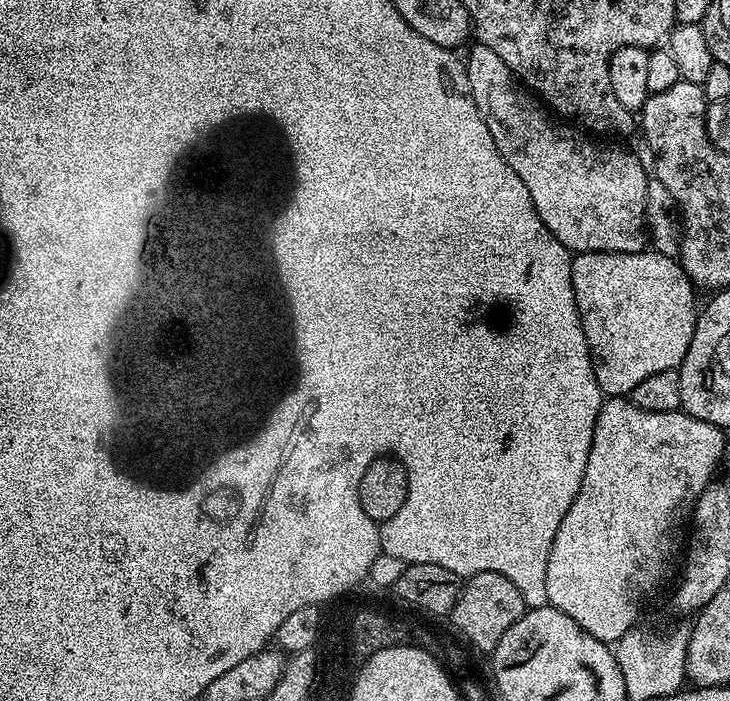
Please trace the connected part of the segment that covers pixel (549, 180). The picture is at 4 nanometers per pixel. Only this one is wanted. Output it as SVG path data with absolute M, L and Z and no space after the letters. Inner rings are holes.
M479 42L473 45L468 52L468 60L466 56L466 67L468 85L478 106L478 114L482 114L482 122L486 122L490 138L494 138L494 146L498 146L502 158L506 158L510 170L514 170L514 174L522 178L526 190L530 190L534 210L538 210L538 218L542 218L550 234L554 234L554 238L558 238L558 242L562 242L562 246L566 246L573 254L582 252L630 254L645 251L648 214L646 186L650 176L649 173L644 173L639 158L623 152L620 148L603 148L602 145L595 144L600 142L585 138L575 127L553 118L546 111L545 105L517 80L510 66L506 66L506 62L502 62L502 58L498 58L498 54L490 50L490 46Z

